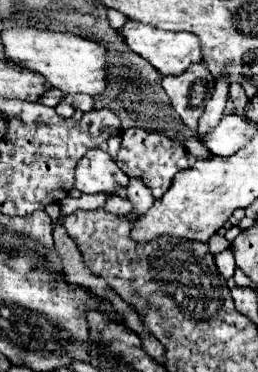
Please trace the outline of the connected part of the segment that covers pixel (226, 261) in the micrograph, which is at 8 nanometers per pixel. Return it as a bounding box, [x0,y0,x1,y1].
[216,248,236,280]

